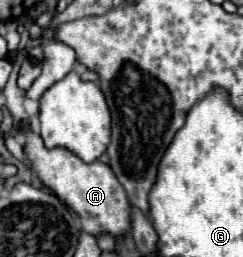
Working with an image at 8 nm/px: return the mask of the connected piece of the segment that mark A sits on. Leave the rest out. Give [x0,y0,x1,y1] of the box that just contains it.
[21,122,131,238]

